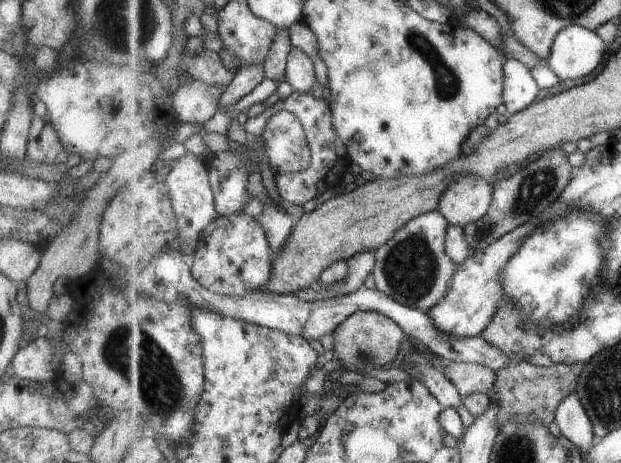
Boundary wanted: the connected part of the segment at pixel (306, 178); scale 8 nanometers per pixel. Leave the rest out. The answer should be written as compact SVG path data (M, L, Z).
M293 91L289 97L277 101L272 107L267 107L261 114L248 119L243 125L248 137L248 143L250 143L252 138L261 138L258 136L263 136L267 124L279 112L291 112L301 120L305 136L307 136L307 142L309 142L309 148L311 148L311 162L309 166L305 170L295 173L273 172L275 188L277 188L279 196L291 204L303 206L309 200L317 198L319 194L342 186L349 179L347 177L347 168L349 168L349 162L353 161L349 160L350 155L348 154L347 146L345 146L345 142L332 126L332 108L329 104L329 101L325 102L325 100L315 98L313 94L301 94L301 92Z

